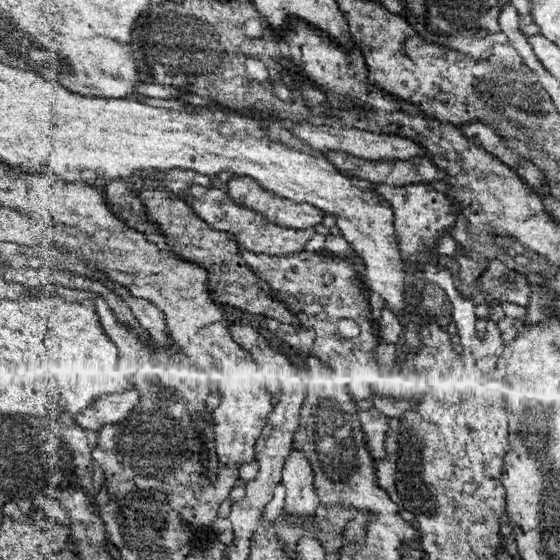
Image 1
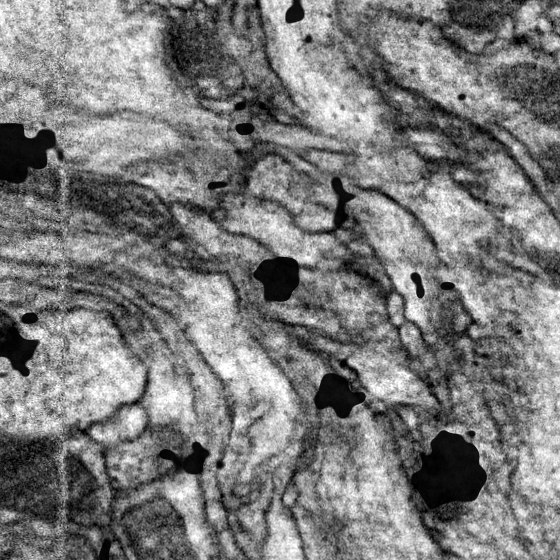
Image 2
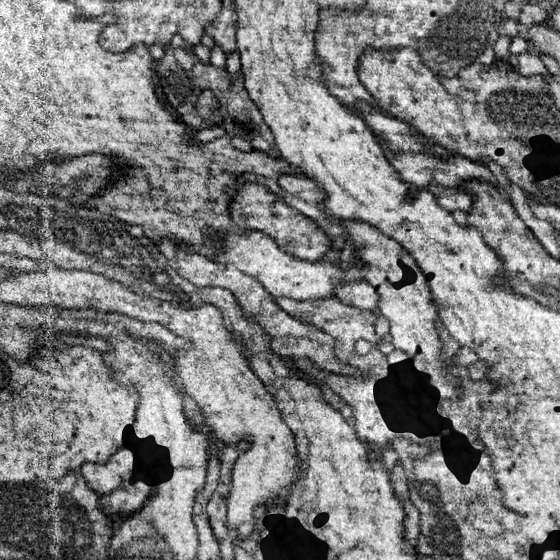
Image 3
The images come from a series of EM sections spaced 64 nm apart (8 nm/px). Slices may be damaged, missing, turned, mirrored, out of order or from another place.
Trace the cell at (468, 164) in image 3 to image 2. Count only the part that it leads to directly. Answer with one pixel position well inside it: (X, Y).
(431, 146)

